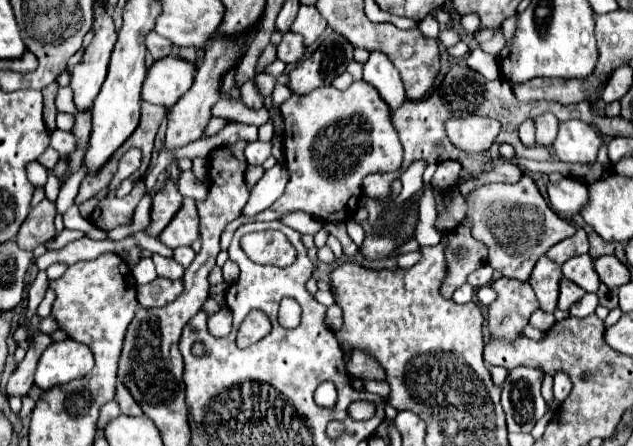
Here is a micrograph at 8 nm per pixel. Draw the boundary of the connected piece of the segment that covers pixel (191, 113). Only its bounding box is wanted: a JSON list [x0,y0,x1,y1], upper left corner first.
[166,27,256,151]

